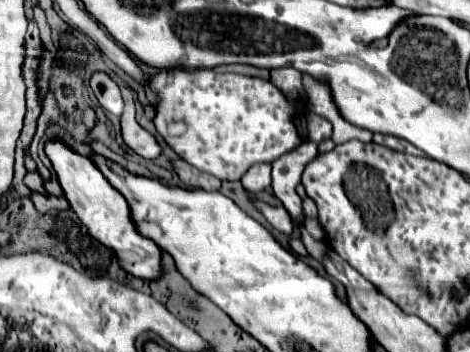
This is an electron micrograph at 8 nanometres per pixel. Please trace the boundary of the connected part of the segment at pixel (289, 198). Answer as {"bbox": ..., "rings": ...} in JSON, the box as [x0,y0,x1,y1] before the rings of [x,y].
{"bbox":[272,140,318,222],"rings":[[[302,140],[292,152],[282,154],[272,162],[272,188],[276,198],[284,204],[294,222],[304,222],[302,200],[296,194],[296,186],[300,184],[302,170],[310,160],[318,154],[318,146],[312,140]]]}

